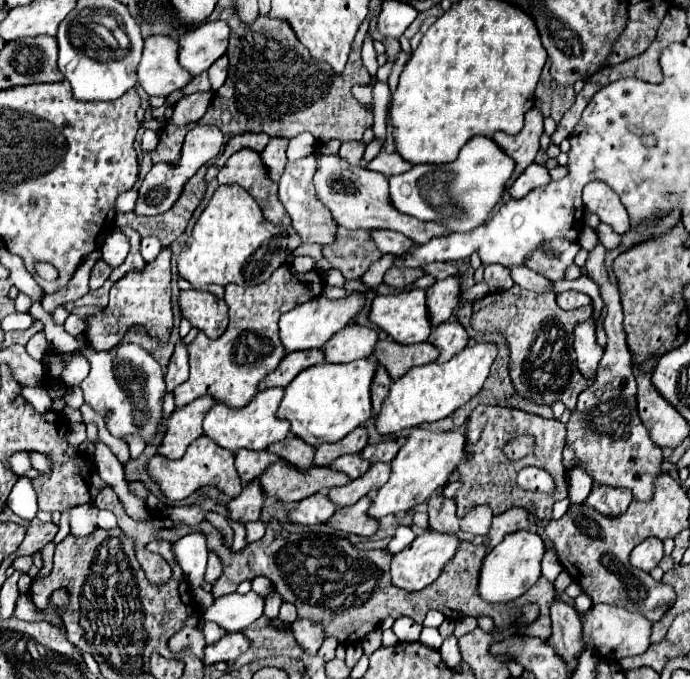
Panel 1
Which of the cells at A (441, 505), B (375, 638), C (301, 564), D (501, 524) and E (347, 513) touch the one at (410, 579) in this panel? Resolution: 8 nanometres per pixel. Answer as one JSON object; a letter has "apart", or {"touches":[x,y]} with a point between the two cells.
{"A":{"touches":[442,533]},"B":"apart","C":{"touches":[426,585]},"D":"apart","E":"apart"}

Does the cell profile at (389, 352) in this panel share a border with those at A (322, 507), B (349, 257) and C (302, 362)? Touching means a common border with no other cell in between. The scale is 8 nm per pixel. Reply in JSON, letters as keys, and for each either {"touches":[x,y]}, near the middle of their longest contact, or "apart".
{"A":"apart","B":"apart","C":"apart"}

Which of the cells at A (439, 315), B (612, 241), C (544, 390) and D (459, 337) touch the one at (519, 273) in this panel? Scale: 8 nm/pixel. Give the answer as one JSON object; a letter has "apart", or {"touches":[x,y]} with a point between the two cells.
{"A":"apart","B":"apart","C":{"touches":[531,290]},"D":"apart"}

